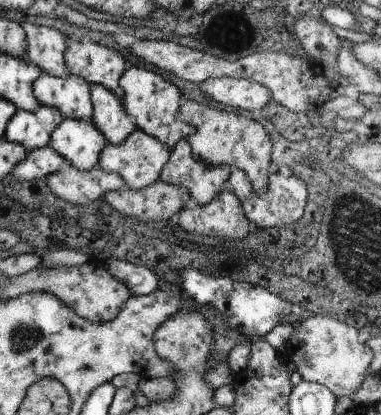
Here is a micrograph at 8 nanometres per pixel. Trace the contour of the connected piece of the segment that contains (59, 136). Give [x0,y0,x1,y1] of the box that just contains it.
[49,119,108,171]

